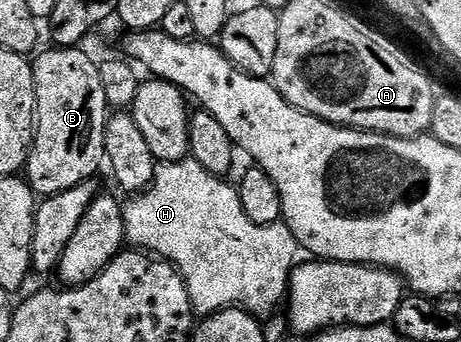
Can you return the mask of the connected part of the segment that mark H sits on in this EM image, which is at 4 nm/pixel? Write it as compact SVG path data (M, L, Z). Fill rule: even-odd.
M187 159L185 161L163 161L155 164L154 178L152 179L150 188L145 193L131 196L123 204L122 232L127 246L133 247L138 251L145 251L156 257L161 257L162 260L170 262L177 269L178 274L182 276L186 284L188 299L192 303L194 312L202 319L209 317L211 313L220 313L224 309L235 307L244 310L245 313L252 313L259 319L269 318L277 310L274 308L281 301L283 304L284 298L287 296L290 288L290 275L294 272L294 266L296 264L296 258L294 256L300 253L299 243L285 223L276 225L257 225L256 223L252 223L252 219L248 219L248 215L244 215L244 207L240 207L240 195L237 188L233 184L229 185L226 179L223 179L219 174L204 171L204 167L200 167L200 163L196 163L193 159Z

